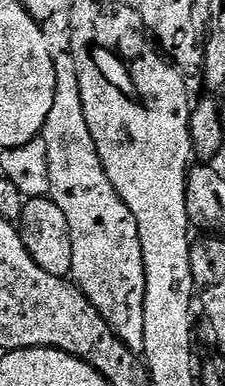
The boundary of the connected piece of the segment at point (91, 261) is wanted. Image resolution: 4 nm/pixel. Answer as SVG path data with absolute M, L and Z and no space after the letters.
M70 53L55 55L55 92L53 93L53 109L49 109L49 117L45 121L41 138L45 150L51 151L48 159L49 197L65 213L67 228L71 234L71 274L76 287L84 297L101 313L104 321L111 326L115 336L136 353L142 352L145 345L145 265L141 253L141 241L137 233L137 221L133 213L121 201L117 189L108 183L107 174L101 165L101 157L95 151L93 139L89 133L89 125L85 125L83 102L77 81L77 65Z

